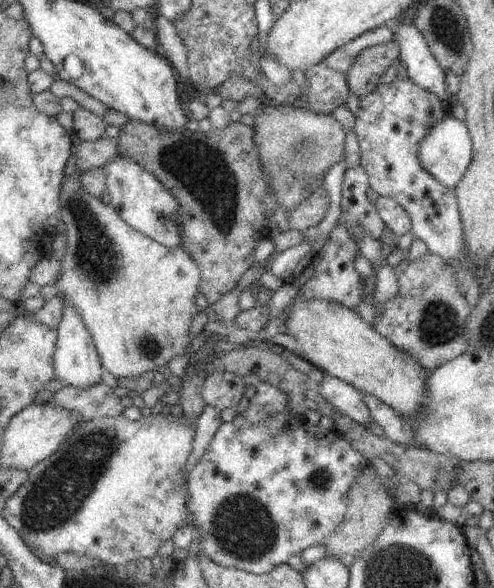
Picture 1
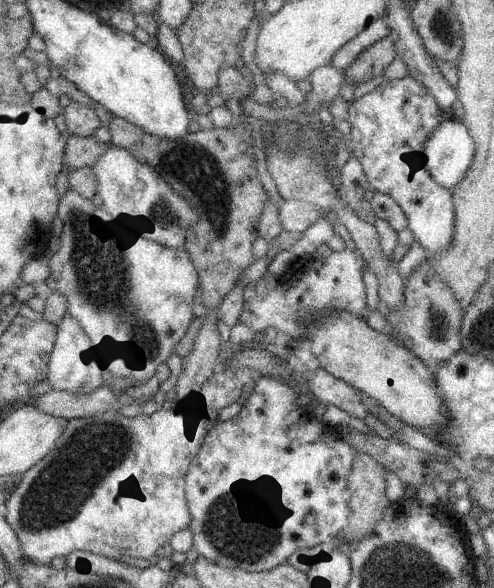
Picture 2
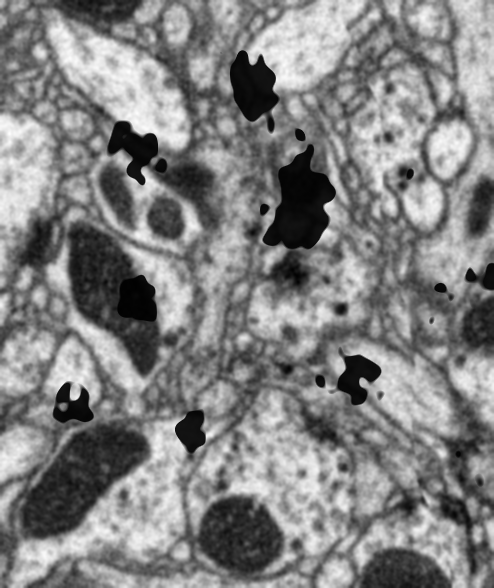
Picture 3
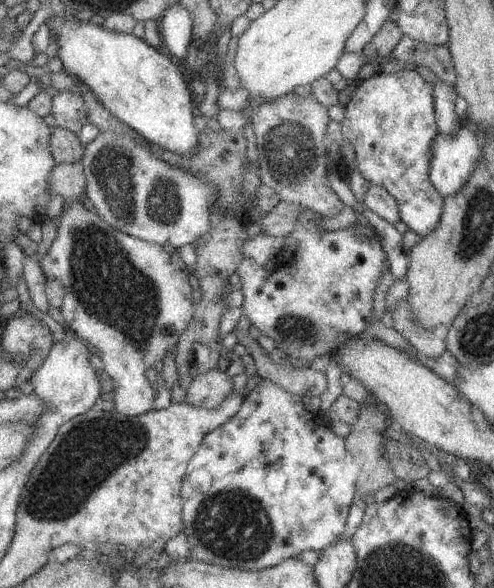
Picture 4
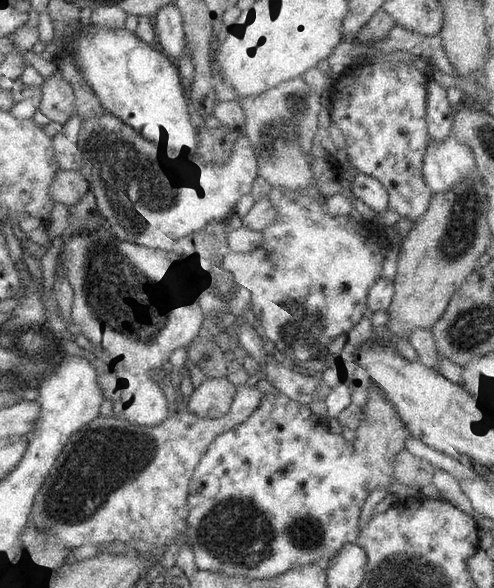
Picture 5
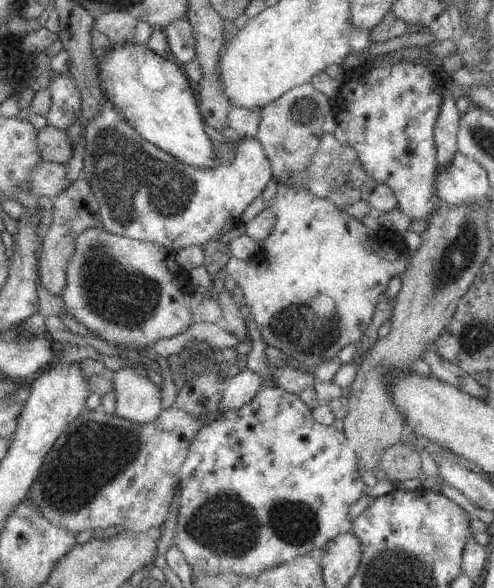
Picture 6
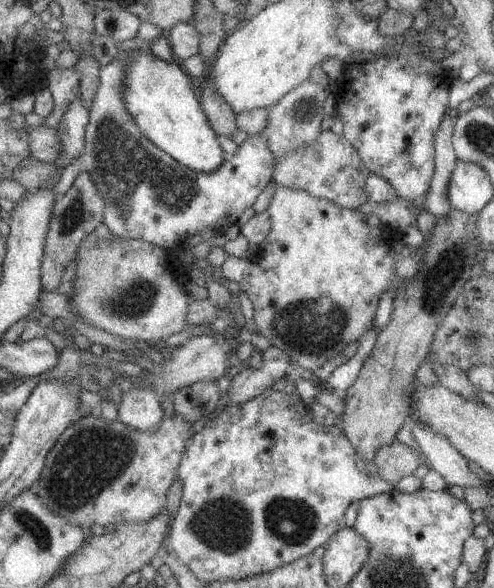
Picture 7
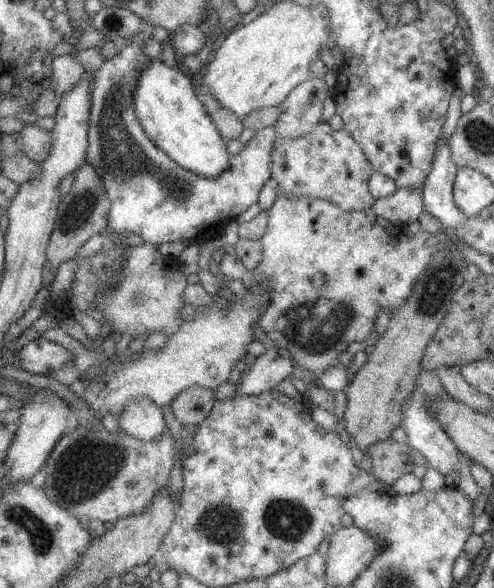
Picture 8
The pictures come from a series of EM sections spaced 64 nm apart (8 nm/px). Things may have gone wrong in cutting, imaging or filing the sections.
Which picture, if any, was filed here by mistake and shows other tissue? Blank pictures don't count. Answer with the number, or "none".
none

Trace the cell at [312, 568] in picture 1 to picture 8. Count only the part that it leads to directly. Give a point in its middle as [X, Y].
[349, 550]

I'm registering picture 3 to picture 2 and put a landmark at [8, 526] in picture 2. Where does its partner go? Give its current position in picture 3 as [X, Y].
[10, 535]

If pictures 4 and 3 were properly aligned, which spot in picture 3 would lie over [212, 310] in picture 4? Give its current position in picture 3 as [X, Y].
[214, 319]

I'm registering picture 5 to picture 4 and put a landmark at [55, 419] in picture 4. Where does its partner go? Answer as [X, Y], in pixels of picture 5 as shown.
[64, 427]

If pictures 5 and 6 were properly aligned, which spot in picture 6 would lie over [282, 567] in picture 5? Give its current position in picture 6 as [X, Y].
[273, 559]

